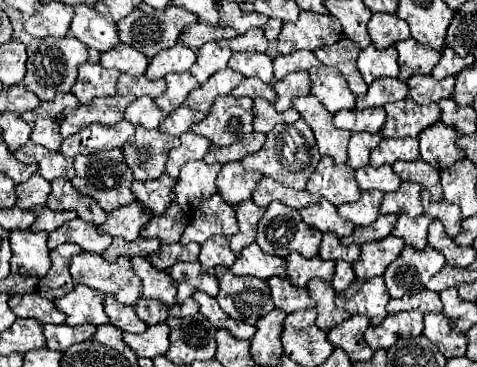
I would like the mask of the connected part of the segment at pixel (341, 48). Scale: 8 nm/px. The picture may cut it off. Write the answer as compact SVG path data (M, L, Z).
M342 37L338 43L334 43L330 47L320 47L314 53L324 65L336 67L346 77L346 81L348 81L348 85L350 85L350 89L352 89L352 93L356 97L366 93L368 85L364 83L364 79L362 79L362 75L360 75L360 71L356 67L360 45L356 45L348 37Z

